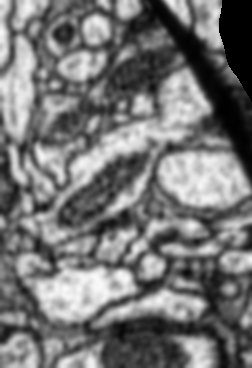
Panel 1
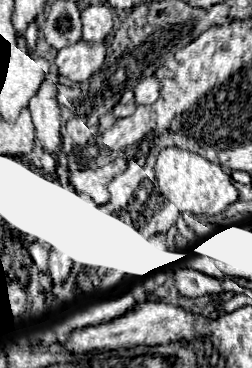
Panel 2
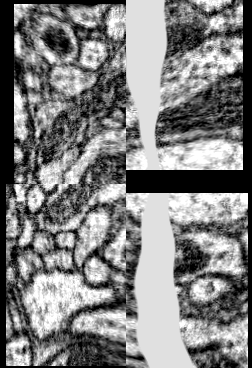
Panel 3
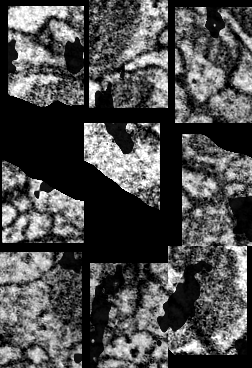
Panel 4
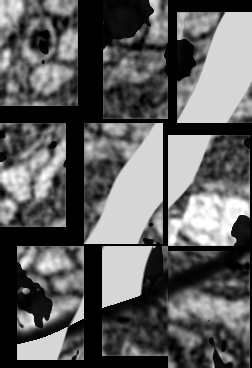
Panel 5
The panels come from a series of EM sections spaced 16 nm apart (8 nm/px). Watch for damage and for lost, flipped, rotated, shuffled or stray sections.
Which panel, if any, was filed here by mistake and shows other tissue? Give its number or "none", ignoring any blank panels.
4

